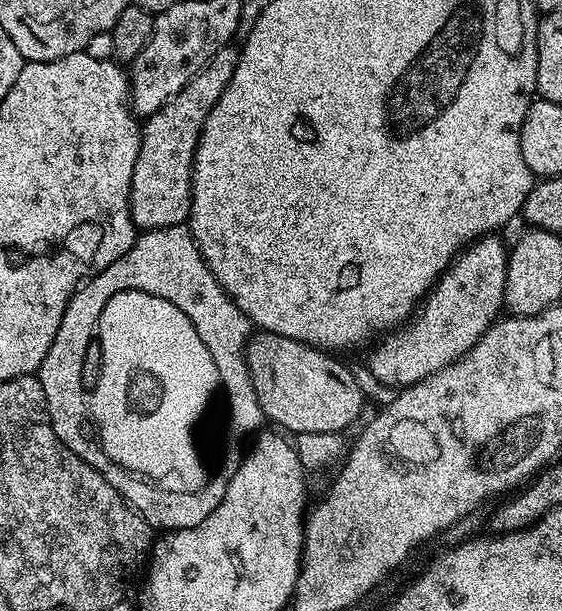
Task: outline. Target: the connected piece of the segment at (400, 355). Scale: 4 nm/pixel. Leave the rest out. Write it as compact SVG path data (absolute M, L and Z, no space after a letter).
M488 235L478 241L472 241L432 285L430 293L423 298L410 320L402 327L388 332L382 338L384 341L372 351L371 358L367 361L372 375L383 385L399 384L399 387L406 387L417 384L421 379L449 367L460 357L464 357L485 336L488 327L495 324L504 308L508 256L509 249L498 236Z

